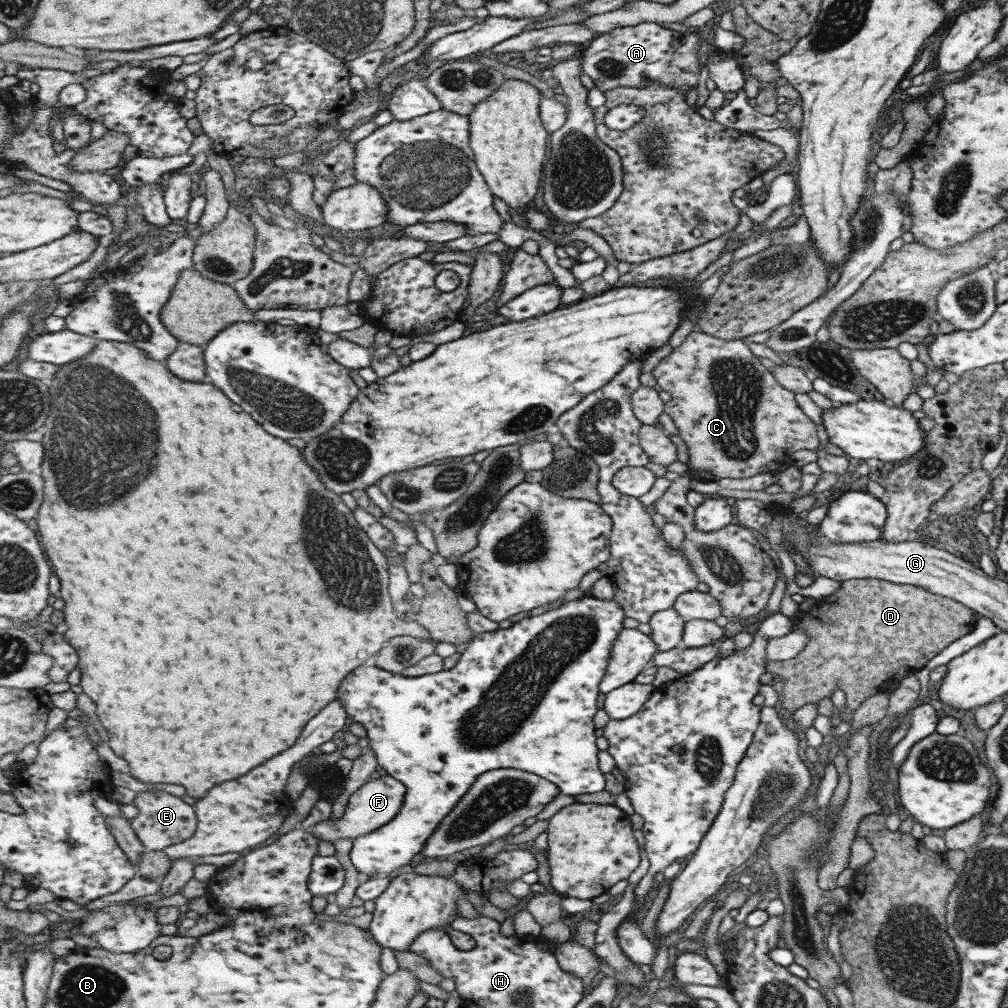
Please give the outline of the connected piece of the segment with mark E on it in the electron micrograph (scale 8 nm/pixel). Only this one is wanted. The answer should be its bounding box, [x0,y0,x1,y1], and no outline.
[129,791,198,851]

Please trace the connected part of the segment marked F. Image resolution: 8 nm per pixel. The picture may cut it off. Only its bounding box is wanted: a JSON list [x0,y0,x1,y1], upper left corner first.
[310,774,407,843]

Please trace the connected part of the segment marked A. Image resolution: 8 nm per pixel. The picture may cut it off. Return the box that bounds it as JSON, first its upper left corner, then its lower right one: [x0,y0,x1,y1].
[582,22,699,96]

